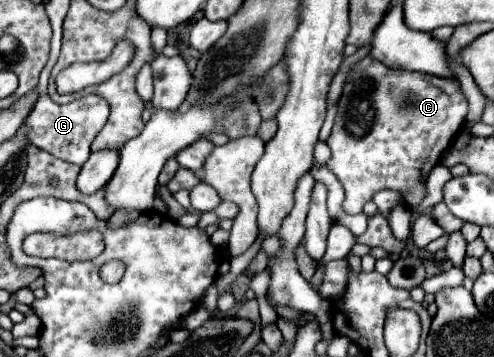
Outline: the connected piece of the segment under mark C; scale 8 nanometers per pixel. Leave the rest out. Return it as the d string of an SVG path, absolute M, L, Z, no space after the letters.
M366 56L348 74L338 102L338 114L326 144L332 150L326 166L346 190L344 212L360 214L364 204L384 188L406 194L410 208L426 196L426 178L440 164L446 148L462 130L468 102L458 80L422 72L392 70Z

